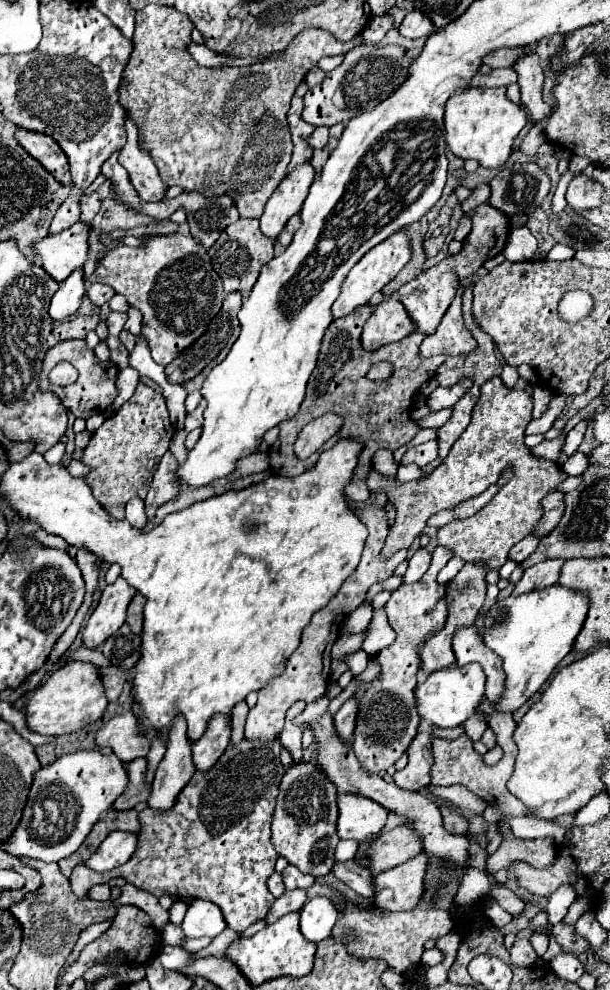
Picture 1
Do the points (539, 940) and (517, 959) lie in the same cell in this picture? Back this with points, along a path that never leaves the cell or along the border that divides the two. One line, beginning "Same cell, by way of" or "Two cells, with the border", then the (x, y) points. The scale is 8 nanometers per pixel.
Two cells, with the border (531, 933), (529, 936), (530, 943), (532, 944), (534, 951), (536, 951), (536, 953), (540, 956)

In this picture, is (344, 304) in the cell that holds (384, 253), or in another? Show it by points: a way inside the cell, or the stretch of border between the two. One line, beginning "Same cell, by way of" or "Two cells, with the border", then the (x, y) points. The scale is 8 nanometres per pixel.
Same cell, by way of (368, 280)

